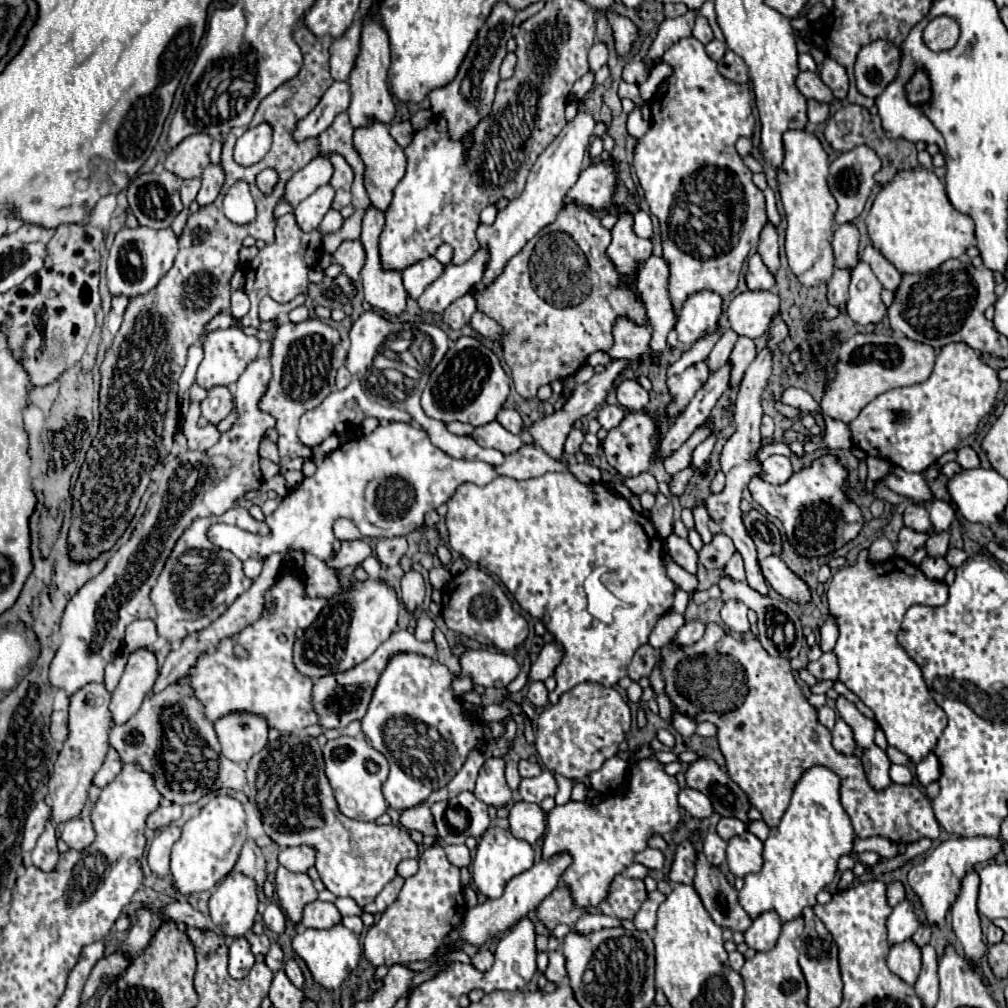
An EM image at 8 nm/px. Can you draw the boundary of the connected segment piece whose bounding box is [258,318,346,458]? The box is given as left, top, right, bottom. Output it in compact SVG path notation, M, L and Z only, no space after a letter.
M316 318L300 324L284 320L278 324L274 332L270 362L272 362L272 380L268 384L264 398L260 398L258 406L262 412L268 412L276 418L276 430L280 434L278 438L280 456L310 458L312 450L300 444L296 436L298 420L304 412L316 408L330 392L336 390L334 386L336 372L346 362L346 350L340 344L340 334L338 330Z

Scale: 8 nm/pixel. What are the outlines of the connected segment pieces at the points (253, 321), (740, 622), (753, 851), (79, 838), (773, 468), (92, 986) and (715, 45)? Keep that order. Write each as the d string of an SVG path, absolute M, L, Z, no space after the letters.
M284 214L282 218L278 218L274 244L268 244L266 248L262 248L258 252L258 256L254 258L252 270L248 270L254 274L246 274L244 292L250 298L250 312L242 318L242 326L254 326L258 330L266 328L258 318L258 304L264 296L270 296L278 304L286 304L286 302L294 300L298 294L306 294L308 292L306 276L312 268L318 266L320 256L322 256L322 242L320 242L318 230L302 232L294 220L294 214Z
M728 600L722 608L722 620L724 624L738 634L746 634L750 632L750 622L748 622L748 608L744 608L744 604L740 604L738 600Z
M752 832L728 840L728 868L740 878L762 868L762 842Z
M74 818L68 820L60 838L68 844L68 848L72 850L84 850L94 842L94 828L88 820L82 818Z
M770 456L762 464L764 474L760 476L762 480L770 484L784 484L792 476L792 466L786 456Z
M116 950L114 954L110 956L104 956L102 960L98 960L98 964L92 968L92 974L84 986L84 996L82 996L82 1002L86 1002L98 988L100 980L106 976L106 974L122 974L130 964L130 958L122 952L122 950Z
M712 40L712 42L706 44L706 52L708 52L708 56L712 60L720 60L724 56L724 52L726 52L726 44L720 42L720 40Z

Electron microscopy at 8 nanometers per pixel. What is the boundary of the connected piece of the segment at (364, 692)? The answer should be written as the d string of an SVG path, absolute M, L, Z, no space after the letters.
M396 630L370 658L366 658L358 666L354 666L346 672L336 672L336 674L316 678L314 688L312 688L312 708L318 714L318 726L322 726L324 730L328 730L328 728L344 730L352 720L362 720L362 716L368 710L372 692L378 684L382 670L386 668L388 660L400 652L414 652L414 654L436 658L436 644L434 642L418 642L414 638L414 634L410 634L408 630Z

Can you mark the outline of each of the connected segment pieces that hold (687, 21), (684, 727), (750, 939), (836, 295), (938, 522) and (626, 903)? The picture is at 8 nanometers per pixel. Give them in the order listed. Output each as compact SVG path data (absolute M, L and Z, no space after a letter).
M688 10L684 16L678 16L678 18L666 18L662 24L660 24L660 30L658 30L658 36L656 40L652 42L650 46L650 52L646 56L646 64L648 66L654 66L654 62L658 58L662 58L662 54L672 46L676 44L678 40L682 38L688 38L692 36L692 28L694 28L694 20L696 20L696 14L694 10Z
M672 706L672 728L674 728L676 732L680 732L682 736L688 738L688 736L692 736L694 730L696 730L696 720L690 718L688 714L680 712L676 706Z
M764 912L744 932L744 940L756 952L768 952L776 946L780 928L782 928L782 924L780 924L780 918L776 916L776 912Z
M834 268L834 274L828 280L828 302L834 304L834 306L838 306L840 312L846 310L850 272L852 272L850 268Z
M934 500L930 504L930 520L932 520L932 526L936 528L936 532L942 532L942 530L948 530L952 520L954 520L954 508L950 502L946 500Z
M624 874L616 876L610 888L610 896L604 904L600 904L600 912L614 916L618 920L632 920L634 914L640 910L642 902L646 900L648 892L644 888L642 880L626 878Z

